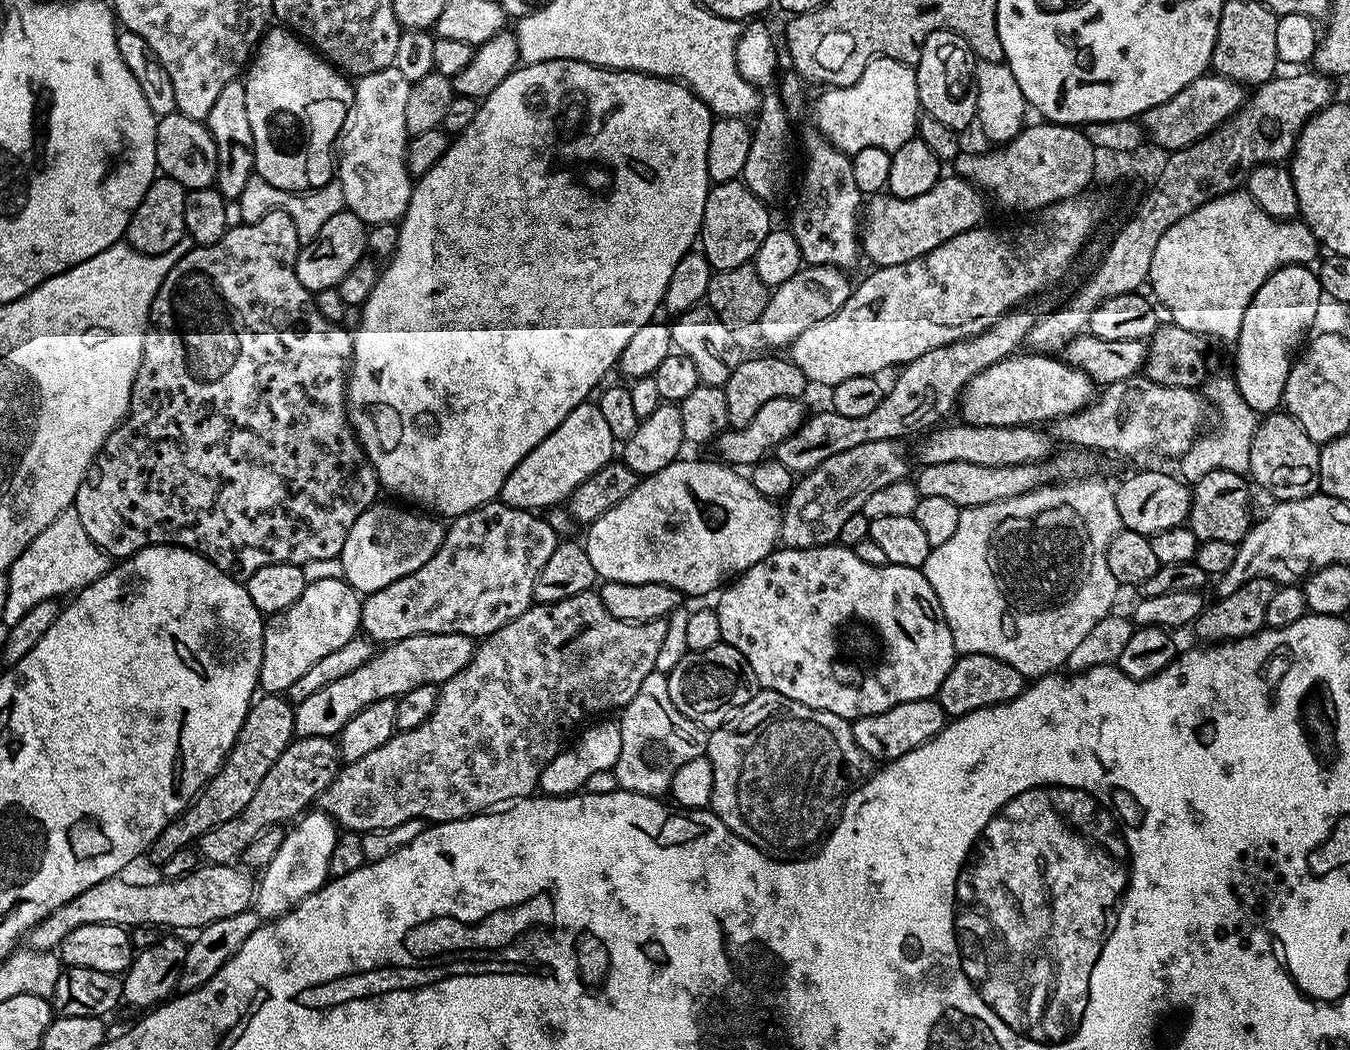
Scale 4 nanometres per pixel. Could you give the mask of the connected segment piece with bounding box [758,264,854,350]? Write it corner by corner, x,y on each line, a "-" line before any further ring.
810,264
801,267
794,278
782,282
782,286
771,289
766,310
762,310
758,321
760,336
769,344
769,349
784,350
802,334
802,330
810,330
814,322
822,322
822,318
830,318
852,296
853,281
848,281
847,271
835,268
833,264

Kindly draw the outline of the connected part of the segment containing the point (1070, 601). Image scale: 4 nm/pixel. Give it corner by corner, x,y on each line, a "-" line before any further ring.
1073,478
1067,482
1049,482
1041,484
1039,488
1030,490
1021,496
1014,496
1009,500
990,502
986,506
966,508
961,511
958,530
942,546
933,548
926,558
923,574
926,582
934,590
944,615
944,621
950,626
950,634
954,638
954,646
960,654
986,654
990,658
998,658
1002,662
1010,662
1014,670
1018,670
1026,678
1039,678
1063,669
1068,663
1070,654
1082,642
1091,629
1102,619
1109,616
1116,604
1118,585
1114,574
1110,574
1110,566
1106,562
1106,550
1110,542
1122,530
1118,518
1118,508
1113,489
1107,488
1100,480
1084,480

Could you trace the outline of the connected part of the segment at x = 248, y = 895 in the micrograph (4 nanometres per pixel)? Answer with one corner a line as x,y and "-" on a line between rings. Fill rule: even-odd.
205,863
188,876
176,880
161,879
160,884
131,884
125,878
103,880
90,886
90,890
82,890
78,898
70,898
70,902
58,906
54,914
35,924
30,933
30,944
38,951
51,952
59,949
70,930
91,924
150,924
164,930
200,930
205,924
242,914
253,907
254,880
247,875
251,876
240,866

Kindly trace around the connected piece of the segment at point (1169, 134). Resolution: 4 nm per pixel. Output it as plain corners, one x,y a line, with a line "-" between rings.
1205,74
1194,78
1190,86
1182,86
1174,98
1166,98
1166,102
1158,102
1158,106
1150,106
1150,110
1143,112
1138,119
1151,143
1153,140
1158,147
1164,148
1165,153
1177,152
1206,138
1215,128
1227,122
1245,101
1245,85
1230,78

